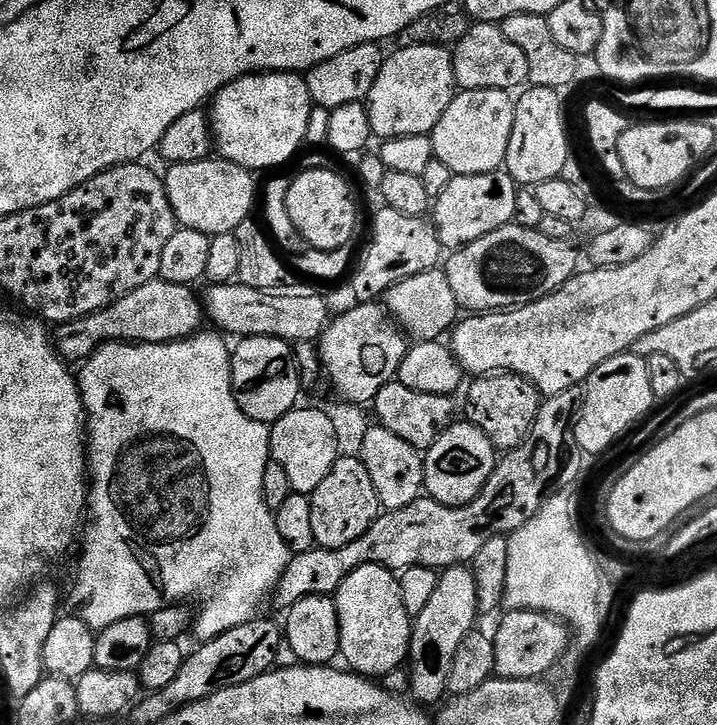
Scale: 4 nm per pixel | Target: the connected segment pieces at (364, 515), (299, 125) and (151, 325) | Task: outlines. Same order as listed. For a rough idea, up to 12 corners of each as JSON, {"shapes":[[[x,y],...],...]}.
{"shapes":[[[359,455],[310,493],[314,538],[350,546],[382,514]],[[294,72],[240,76],[211,101],[235,163],[276,168],[314,105]],[[151,280],[59,325],[54,347],[83,361],[105,342],[173,344],[206,313],[186,284]]]}

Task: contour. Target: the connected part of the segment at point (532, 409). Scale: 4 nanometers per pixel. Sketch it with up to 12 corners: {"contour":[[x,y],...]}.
{"contour":[[485,374],[462,400],[468,424],[508,450],[528,437],[542,393]]}

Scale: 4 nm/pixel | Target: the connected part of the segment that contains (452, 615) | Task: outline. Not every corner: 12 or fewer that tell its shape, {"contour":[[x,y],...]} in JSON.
{"contour":[[445,569],[413,619],[411,697],[447,693],[458,646],[475,627],[477,577]]}

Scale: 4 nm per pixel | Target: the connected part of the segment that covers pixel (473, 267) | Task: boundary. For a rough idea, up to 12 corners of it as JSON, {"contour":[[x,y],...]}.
{"contour":[[510,223],[451,253],[457,305],[530,304],[576,275],[578,248]]}

